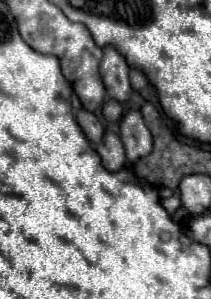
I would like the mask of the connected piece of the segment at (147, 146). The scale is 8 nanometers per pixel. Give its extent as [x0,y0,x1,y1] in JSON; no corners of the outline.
[121,111,153,163]

